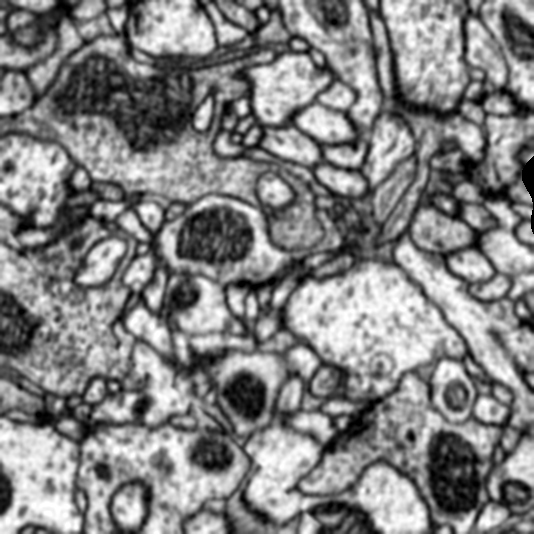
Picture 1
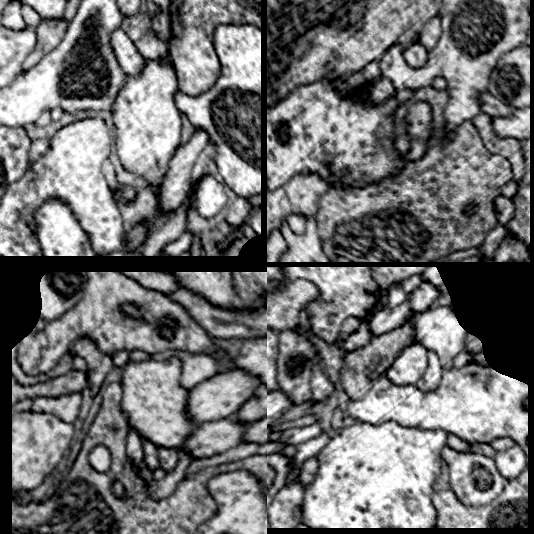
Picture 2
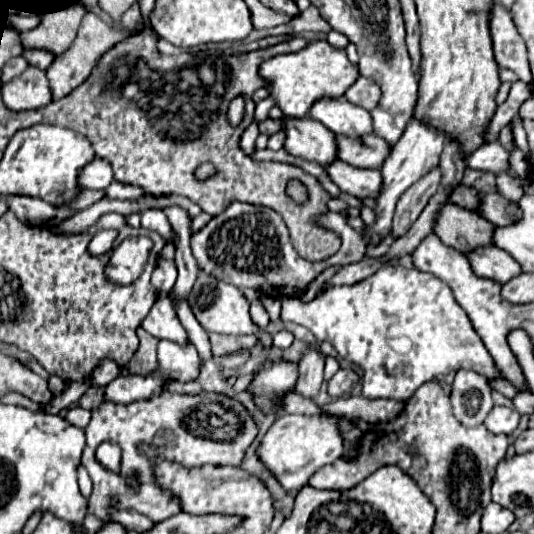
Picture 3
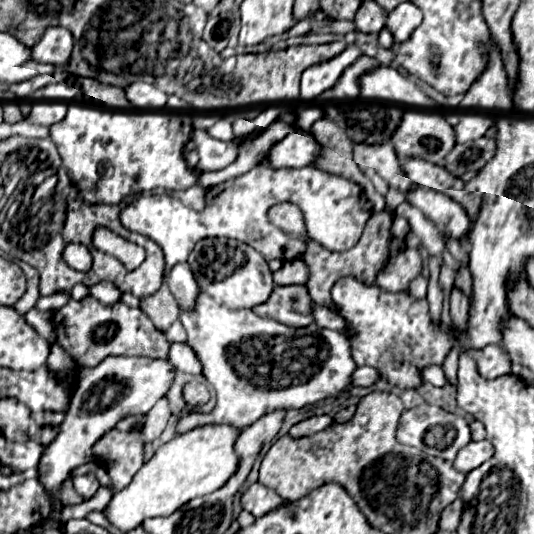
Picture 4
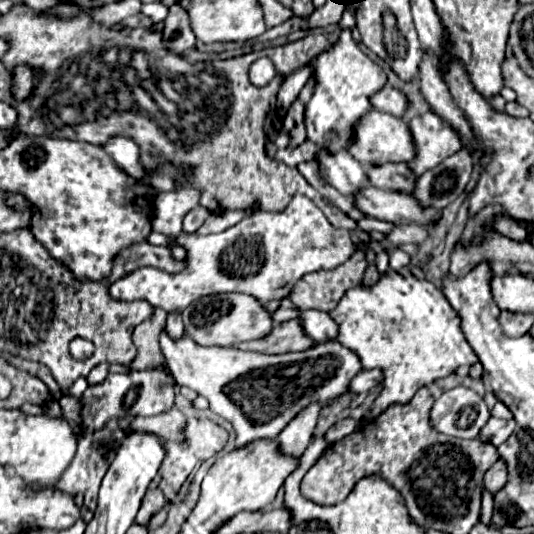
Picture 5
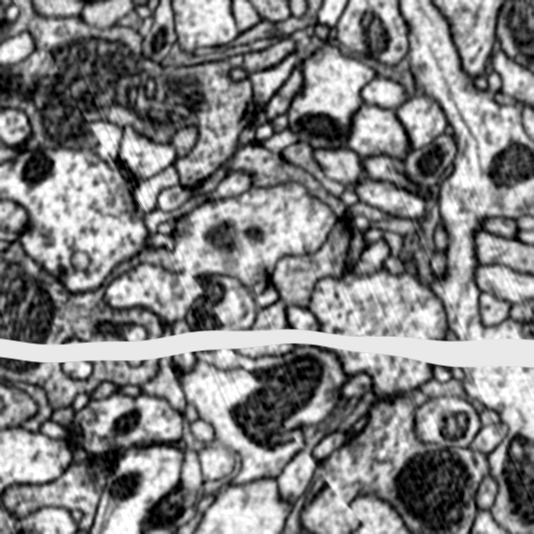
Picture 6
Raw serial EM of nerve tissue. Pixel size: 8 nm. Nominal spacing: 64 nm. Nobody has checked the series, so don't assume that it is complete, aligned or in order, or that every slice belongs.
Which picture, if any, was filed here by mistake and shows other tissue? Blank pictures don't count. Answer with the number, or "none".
none

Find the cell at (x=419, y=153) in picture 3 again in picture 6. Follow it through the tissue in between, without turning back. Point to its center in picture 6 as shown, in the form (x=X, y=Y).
(x=424, y=118)

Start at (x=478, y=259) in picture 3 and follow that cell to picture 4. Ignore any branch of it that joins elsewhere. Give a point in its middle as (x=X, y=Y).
(x=527, y=348)

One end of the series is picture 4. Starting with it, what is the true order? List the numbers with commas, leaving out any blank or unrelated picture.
4, 6, 5, 2, 1, 3

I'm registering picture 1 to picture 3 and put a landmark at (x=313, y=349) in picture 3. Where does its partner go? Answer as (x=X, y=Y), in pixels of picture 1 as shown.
(x=288, y=349)

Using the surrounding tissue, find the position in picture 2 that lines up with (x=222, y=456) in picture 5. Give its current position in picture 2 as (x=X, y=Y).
(x=114, y=137)

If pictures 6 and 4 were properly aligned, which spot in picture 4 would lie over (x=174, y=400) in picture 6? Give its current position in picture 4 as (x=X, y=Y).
(x=164, y=318)

